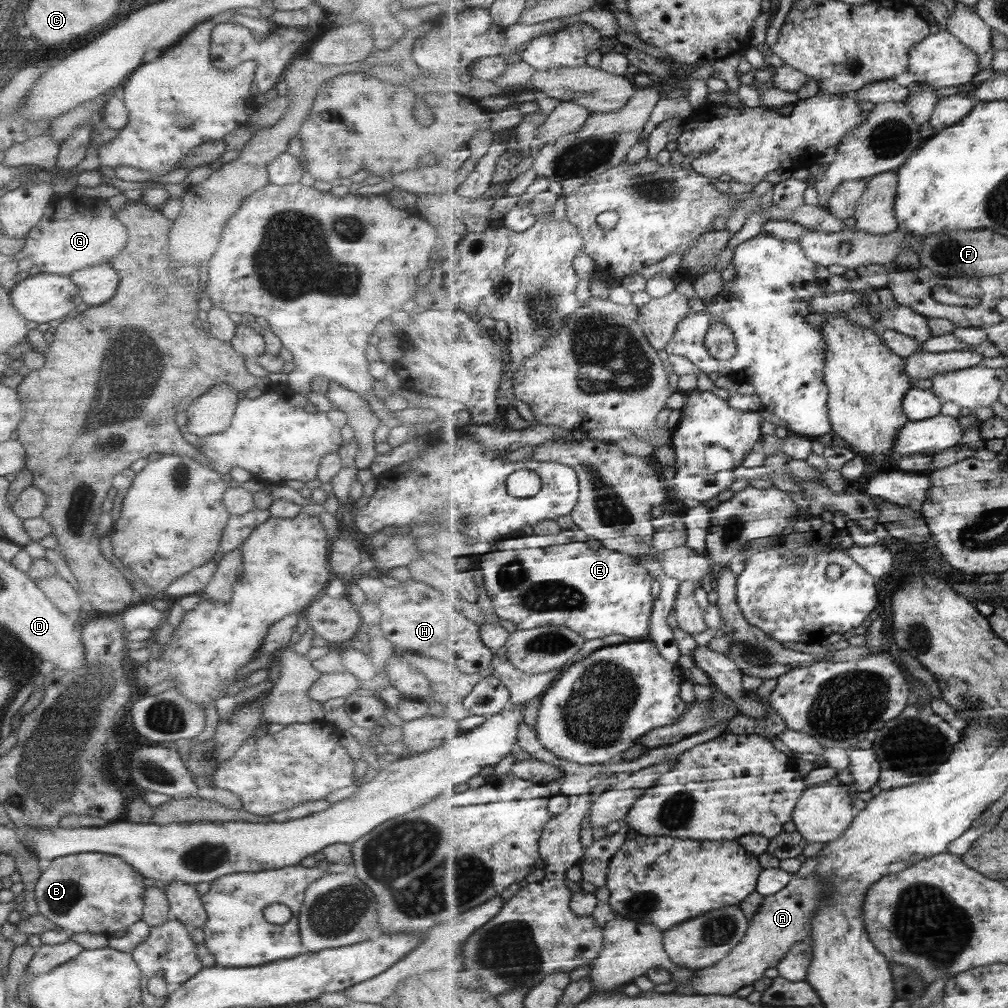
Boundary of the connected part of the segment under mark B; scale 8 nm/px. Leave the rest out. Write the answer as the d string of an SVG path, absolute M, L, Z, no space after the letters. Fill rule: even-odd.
M88 852L50 860L49 866L39 873L33 894L37 905L37 915L53 922L60 930L70 934L87 931L91 934L111 936L113 932L123 932L134 922L141 921L145 889L143 877L118 856Z

